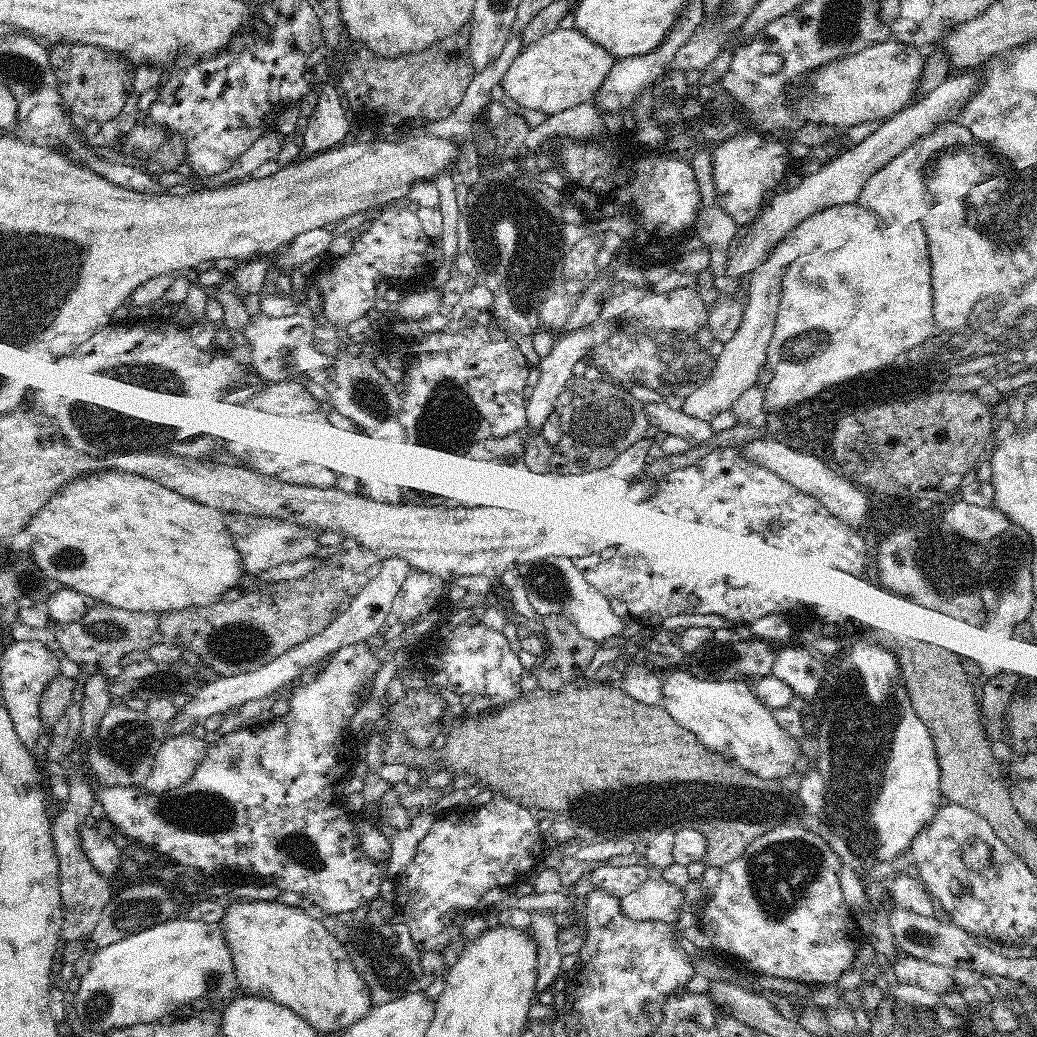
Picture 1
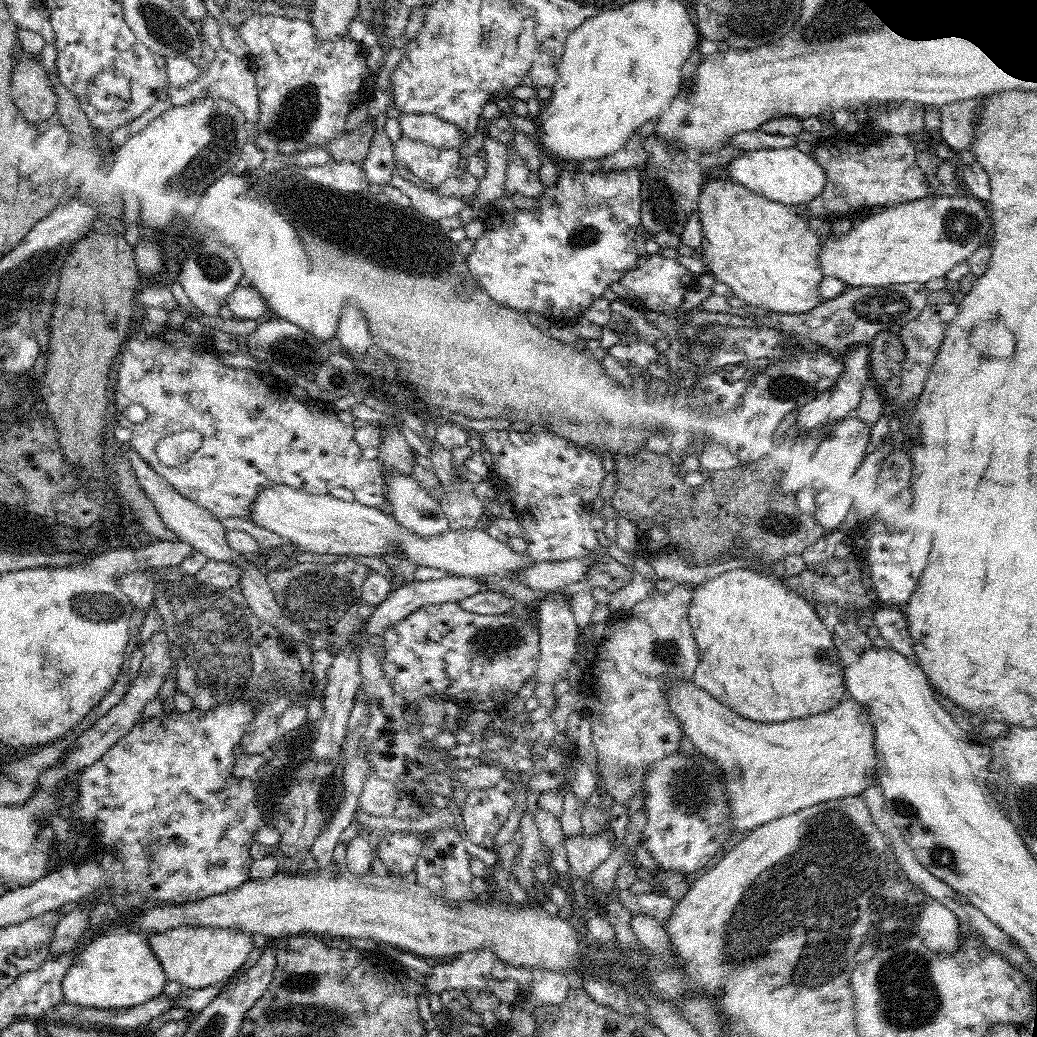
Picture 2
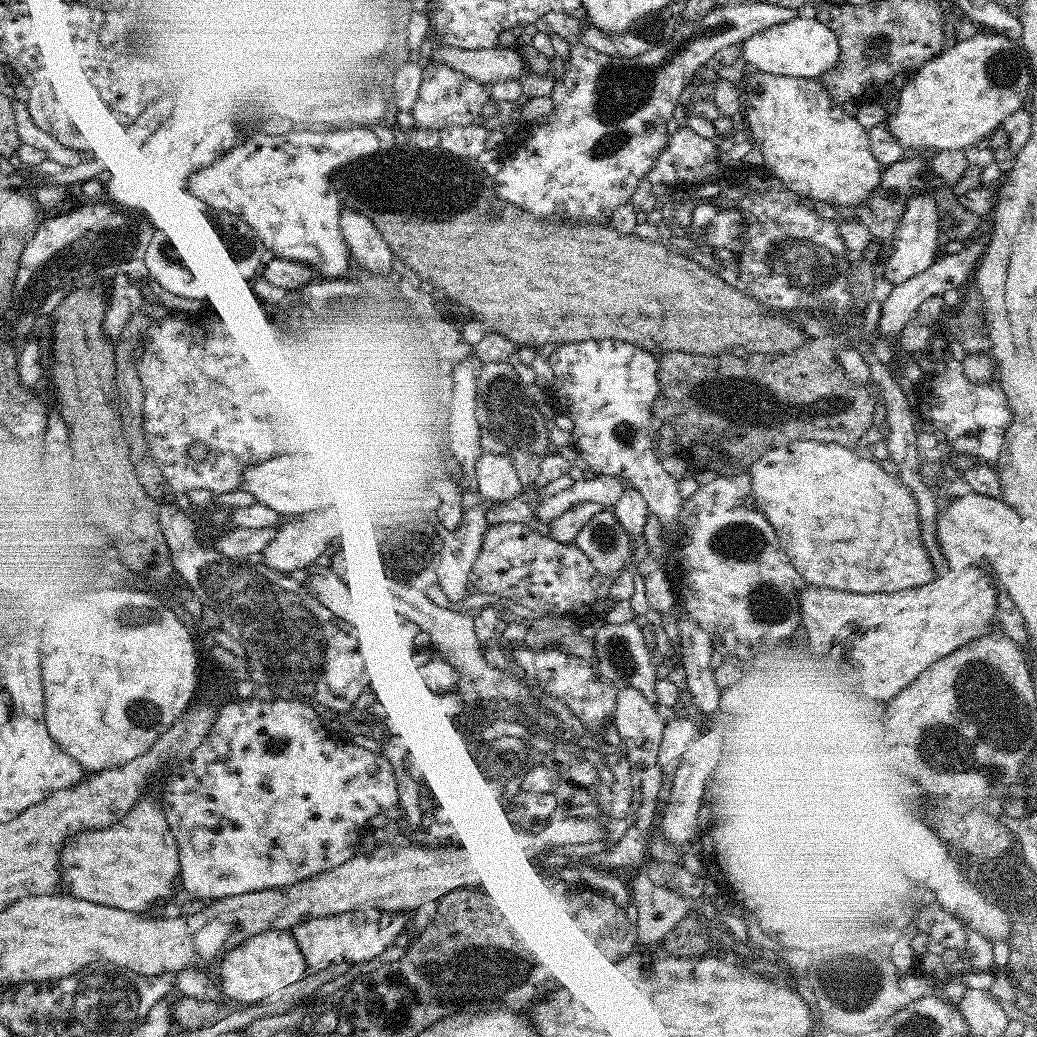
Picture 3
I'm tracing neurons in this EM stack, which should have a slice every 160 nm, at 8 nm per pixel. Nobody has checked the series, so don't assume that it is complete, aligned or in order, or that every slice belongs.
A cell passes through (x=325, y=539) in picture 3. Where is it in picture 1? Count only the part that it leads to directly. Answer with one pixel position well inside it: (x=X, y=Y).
(x=838, y=182)

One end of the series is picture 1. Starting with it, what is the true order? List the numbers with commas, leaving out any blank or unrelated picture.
1, 2, 3

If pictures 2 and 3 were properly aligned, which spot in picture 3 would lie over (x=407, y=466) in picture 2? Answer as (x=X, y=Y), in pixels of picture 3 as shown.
(x=452, y=403)

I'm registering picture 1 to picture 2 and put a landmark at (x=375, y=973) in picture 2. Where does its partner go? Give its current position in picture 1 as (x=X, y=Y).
(x=379, y=107)

